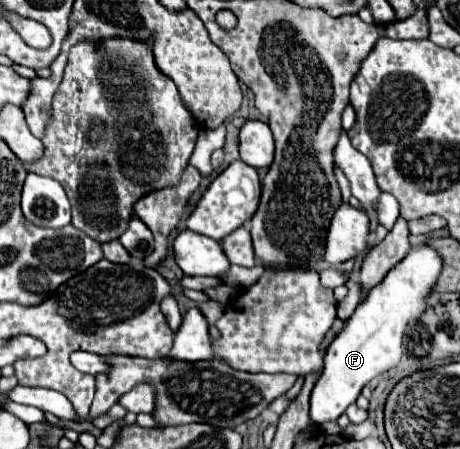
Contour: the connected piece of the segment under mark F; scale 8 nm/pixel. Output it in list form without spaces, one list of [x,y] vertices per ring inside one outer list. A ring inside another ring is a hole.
[[[428,244],[408,252],[408,256],[394,266],[384,282],[376,286],[368,298],[358,304],[354,314],[346,320],[344,330],[330,344],[324,358],[324,372],[310,396],[310,420],[324,424],[336,420],[344,410],[356,402],[360,390],[380,372],[400,362],[400,344],[408,322],[418,320],[426,310],[426,298],[436,284],[442,270],[442,258]]]

